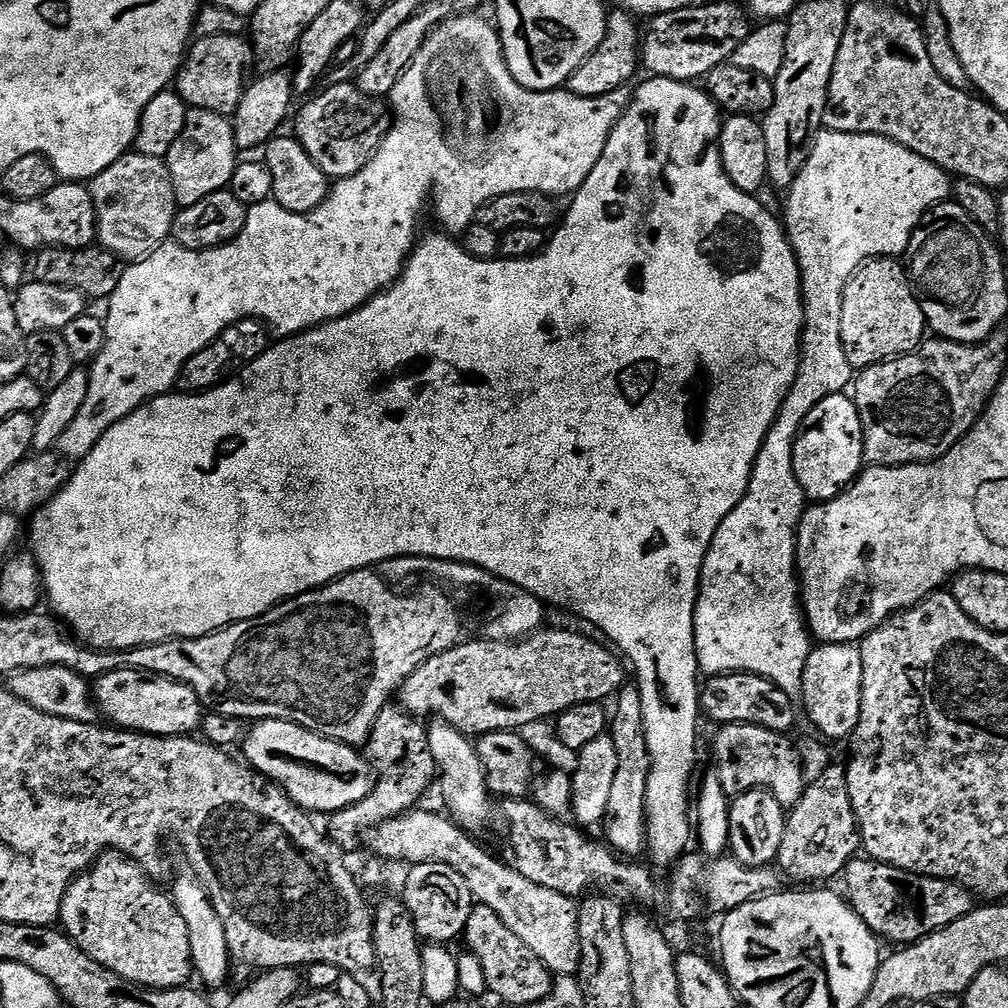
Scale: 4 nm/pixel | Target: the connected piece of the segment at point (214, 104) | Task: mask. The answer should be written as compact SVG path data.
M243 35L202 37L189 47L176 74L174 91L189 108L214 110L229 118L235 116L248 76L248 63L254 60L252 45Z

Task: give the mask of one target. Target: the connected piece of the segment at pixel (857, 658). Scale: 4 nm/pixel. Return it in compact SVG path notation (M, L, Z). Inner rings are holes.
M817 643L806 658L806 670L802 674L802 708L808 711L808 720L817 728L821 737L847 741L858 726L862 710L862 654L856 644Z

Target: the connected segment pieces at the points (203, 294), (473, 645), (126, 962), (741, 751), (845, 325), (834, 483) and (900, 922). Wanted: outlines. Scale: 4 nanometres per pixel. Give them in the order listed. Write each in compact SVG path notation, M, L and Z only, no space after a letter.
M459 14L449 16L444 23L431 32L426 38L422 50L418 50L418 54L414 54L411 67L405 69L398 78L397 85L394 86L390 95L390 108L394 113L392 126L384 135L384 141L380 144L378 151L372 155L372 161L362 170L358 170L358 174L348 176L345 180L335 181L331 185L328 197L315 210L312 212L288 212L285 208L272 202L255 204L253 208L249 208L246 226L242 230L242 234L238 234L236 240L205 252L195 252L189 248L183 248L181 244L165 242L143 260L129 263L121 271L118 286L114 290L114 294L106 301L106 307L108 307L108 316L106 315L104 320L106 342L103 350L90 365L86 402L82 402L82 410L78 410L78 418L74 418L74 422L70 422L70 426L66 426L62 438L58 438L55 451L69 462L84 460L86 454L90 454L90 450L94 450L98 438L102 438L102 434L106 434L106 430L110 430L110 426L114 426L114 422L126 418L126 414L138 410L138 406L142 406L155 396L171 393L176 388L176 379L180 377L182 366L190 357L198 354L198 350L202 350L212 341L221 339L227 329L239 325L249 318L263 322L273 333L275 333L274 331L280 332L276 334L287 338L298 332L306 332L310 328L317 328L320 324L342 318L361 308L365 302L374 299L400 276L405 262L412 255L412 249L416 247L418 239L416 223L419 222L420 215L423 214L424 207L427 206L431 196L432 208L436 211L437 218L440 219L441 225L439 224L439 227L448 234L463 234L474 223L476 212L480 207L502 194L544 192L553 198L561 198L560 196L566 195L565 197L567 197L579 190L582 182L586 182L586 178L590 178L590 170L594 170L594 166L598 166L598 158L602 158L602 150L606 150L606 142L610 138L613 126L618 123L620 115L628 107L629 89L619 88L610 94L602 94L598 98L582 98L567 90L553 90L551 92L526 90L522 86L518 86L518 82L514 82L514 74L510 74L499 31L489 21L488 25L482 17L476 16L480 14L460 15L464 16L459 16Z
M548 627L519 640L465 639L442 654L434 654L406 678L398 693L400 707L421 718L439 718L465 736L479 738L488 732L521 730L527 723L556 718L579 704L611 701L626 683L625 661L607 643L599 644L568 628Z
M109 850L87 872L81 872L66 890L60 907L59 923L75 944L103 968L114 970L122 978L144 988L183 988L193 979L194 965L190 954L190 934L182 914L167 891L159 892L141 865L123 852Z
M725 724L717 732L720 732L716 736L718 775L729 794L765 788L786 810L791 810L799 802L806 787L804 767L800 753L793 742L788 741L787 735L753 724Z
M881 258L878 260L867 260L861 268L859 268L853 276L850 278L850 282L846 286L846 290L842 294L842 350L846 350L846 358L850 362L850 366L853 370L863 370L880 364L883 360L895 360L897 356L906 356L909 352L916 351L920 347L922 341L926 336L926 321L920 304L916 300L916 293L912 287L912 282L909 273L900 265L901 261L896 258Z
M851 395L824 396L810 414L794 442L794 478L812 502L832 500L856 481L865 467L864 431L858 406Z
M871 858L849 862L842 880L848 883L848 903L863 918L868 929L885 941L893 940L896 946L914 944L924 936L950 926L950 922L958 922L958 918L970 914L974 907L973 893L955 880L918 876Z

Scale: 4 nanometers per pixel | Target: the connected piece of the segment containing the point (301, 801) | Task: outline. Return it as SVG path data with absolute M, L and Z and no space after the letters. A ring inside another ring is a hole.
M258 720L247 729L242 749L249 765L261 776L275 782L289 798L309 814L335 814L362 802L372 792L372 765L351 744L331 740L289 720Z

